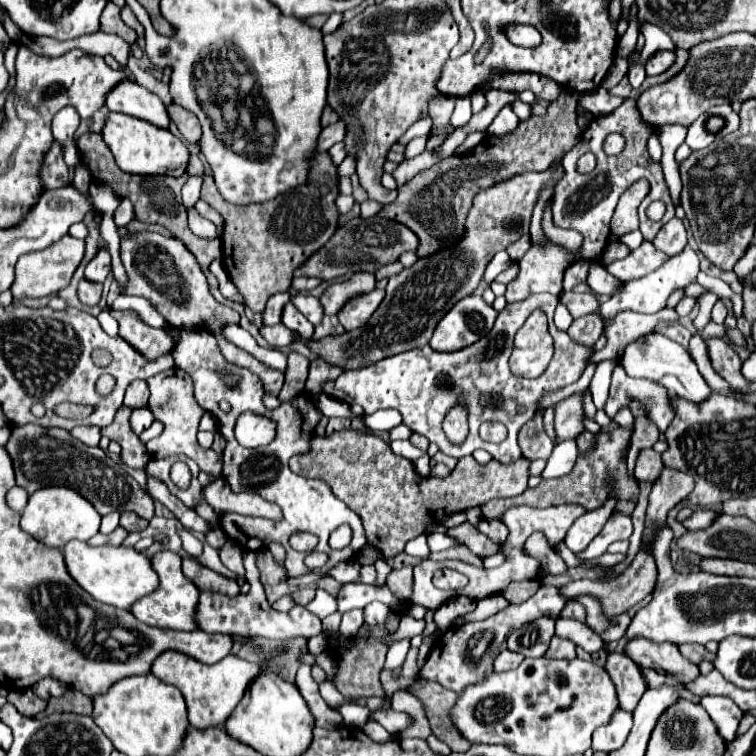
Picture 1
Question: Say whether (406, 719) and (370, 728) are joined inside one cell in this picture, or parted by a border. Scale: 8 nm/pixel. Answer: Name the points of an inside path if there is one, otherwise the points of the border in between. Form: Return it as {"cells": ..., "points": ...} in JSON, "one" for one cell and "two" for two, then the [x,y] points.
{"cells":"two","points":[[369,718],[373,718],[375,719],[375,721],[381,723],[381,725],[383,725],[383,727],[385,727],[385,729],[394,736]]}

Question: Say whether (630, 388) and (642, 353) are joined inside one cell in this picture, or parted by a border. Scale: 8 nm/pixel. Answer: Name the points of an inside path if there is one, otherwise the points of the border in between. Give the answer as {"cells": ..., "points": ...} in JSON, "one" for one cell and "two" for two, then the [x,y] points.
{"cells":"two","points":[[620,362],[625,368],[627,375],[635,379],[648,379],[649,381],[661,384],[674,397]]}

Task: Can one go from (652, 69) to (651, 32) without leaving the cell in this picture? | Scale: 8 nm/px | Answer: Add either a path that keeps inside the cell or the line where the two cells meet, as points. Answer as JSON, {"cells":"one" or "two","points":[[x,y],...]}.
{"cells":"two","points":[[645,64],[650,59],[650,56],[652,56],[652,54],[654,54],[654,52],[656,51],[674,51]]}

